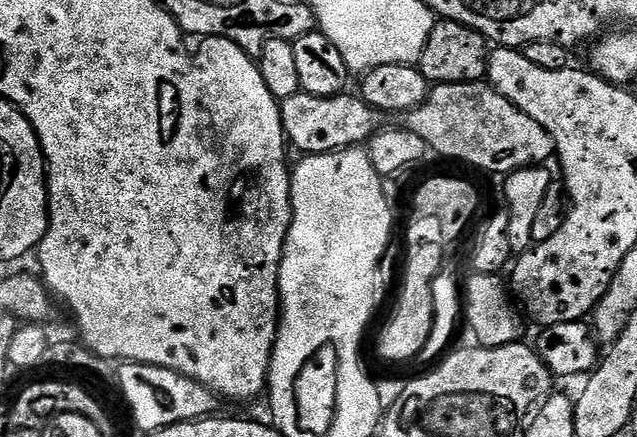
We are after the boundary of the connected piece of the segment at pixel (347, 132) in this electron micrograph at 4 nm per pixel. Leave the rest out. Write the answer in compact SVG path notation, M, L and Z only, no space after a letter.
M300 92L282 99L279 107L279 115L283 121L283 133L286 141L292 147L295 145L300 150L298 153L303 156L309 154L331 154L334 150L346 150L358 147L360 144L366 143L367 139L375 133L377 127L380 125L380 115L375 109L363 101L362 97L355 95L354 98L351 92L334 94L328 98Z

